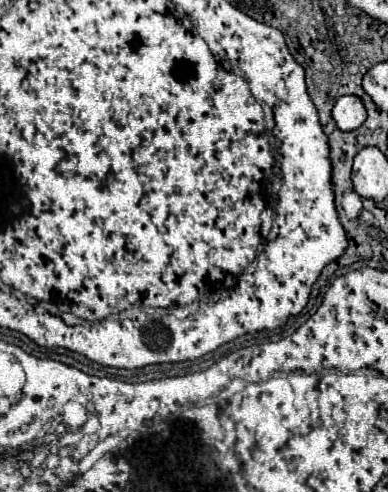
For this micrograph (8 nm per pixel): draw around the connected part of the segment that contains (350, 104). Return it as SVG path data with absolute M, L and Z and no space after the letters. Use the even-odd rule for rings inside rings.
M344 95L336 101L332 117L342 131L352 131L366 121L366 109L358 95Z

